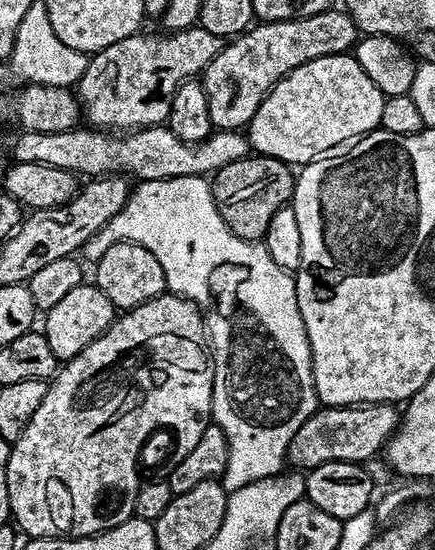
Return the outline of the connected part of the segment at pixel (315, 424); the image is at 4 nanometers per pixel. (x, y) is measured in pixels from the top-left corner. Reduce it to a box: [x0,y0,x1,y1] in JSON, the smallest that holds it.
[287,404,401,470]

